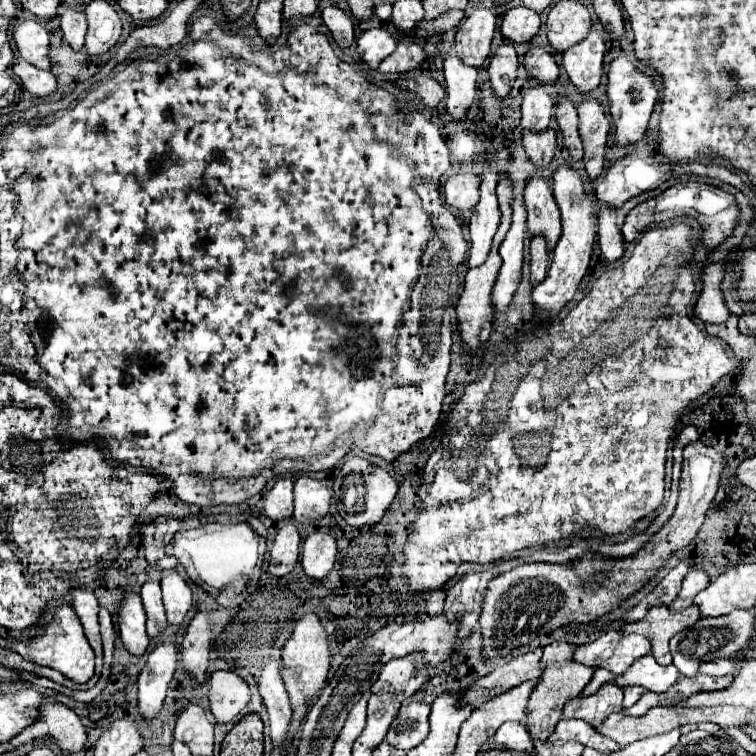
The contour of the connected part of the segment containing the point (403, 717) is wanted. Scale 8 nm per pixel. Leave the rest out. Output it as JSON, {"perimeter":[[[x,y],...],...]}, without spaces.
{"perimeter":[[[416,701],[404,703],[394,723],[390,725],[386,741],[406,751],[420,745],[428,735],[428,715],[430,715],[428,703],[416,703]]]}

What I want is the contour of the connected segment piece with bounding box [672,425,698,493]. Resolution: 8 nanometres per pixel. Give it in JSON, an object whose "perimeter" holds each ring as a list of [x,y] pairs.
{"perimeter":[[[686,425],[678,437],[674,439],[674,475],[672,475],[672,491],[676,493],[678,491],[678,483],[680,483],[680,467],[682,467],[682,449],[692,443],[692,441],[698,441],[698,433],[696,433],[696,427],[694,425]]]}

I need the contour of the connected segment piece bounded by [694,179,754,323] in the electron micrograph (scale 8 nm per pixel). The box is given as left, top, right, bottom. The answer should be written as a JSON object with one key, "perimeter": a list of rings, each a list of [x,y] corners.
{"perimeter":[[[702,179],[702,181],[708,183],[708,185],[716,185],[716,187],[732,193],[734,199],[736,199],[736,203],[738,203],[738,209],[740,209],[738,227],[732,231],[732,235],[730,235],[726,241],[722,241],[720,247],[716,247],[716,249],[710,253],[708,265],[706,265],[704,271],[702,271],[702,293],[700,293],[698,301],[696,301],[696,305],[694,305],[694,315],[700,317],[704,323],[724,323],[724,321],[730,317],[730,313],[728,313],[728,309],[726,309],[726,305],[724,305],[724,299],[722,299],[722,291],[720,291],[720,281],[722,281],[722,275],[724,275],[724,257],[726,257],[728,251],[734,249],[734,247],[742,241],[742,237],[746,235],[746,231],[748,231],[748,227],[750,227],[750,221],[752,221],[752,217],[754,217],[754,211],[752,211],[752,207],[750,207],[746,195],[744,195],[742,191],[738,191],[736,187],[726,185],[726,183],[722,183],[722,181],[716,181],[716,179]]]}

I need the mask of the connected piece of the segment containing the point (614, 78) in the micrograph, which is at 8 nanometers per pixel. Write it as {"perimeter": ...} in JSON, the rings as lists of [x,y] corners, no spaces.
{"perimeter":[[[624,55],[616,57],[608,69],[608,105],[610,105],[610,115],[614,121],[614,137],[616,137],[616,145],[624,147],[630,143],[636,143],[644,137],[646,133],[646,125],[648,119],[652,115],[656,97],[658,97],[658,89],[656,89],[656,81],[644,73],[640,73],[634,63],[630,63]]]}

